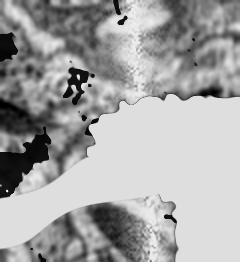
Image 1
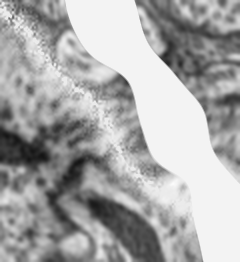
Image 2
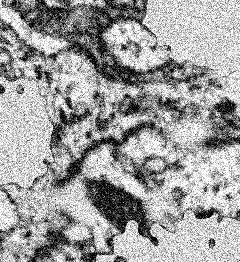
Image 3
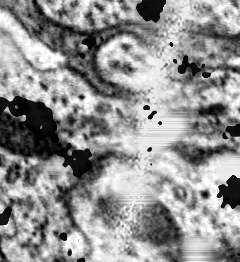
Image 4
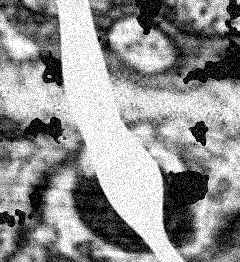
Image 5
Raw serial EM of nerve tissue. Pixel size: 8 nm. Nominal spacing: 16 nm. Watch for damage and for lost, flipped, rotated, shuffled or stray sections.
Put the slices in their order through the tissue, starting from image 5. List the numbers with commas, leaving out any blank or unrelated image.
5, 3, 1, 2, 4

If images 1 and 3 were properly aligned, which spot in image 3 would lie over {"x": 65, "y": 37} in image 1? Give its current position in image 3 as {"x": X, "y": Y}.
{"x": 67, "y": 38}

